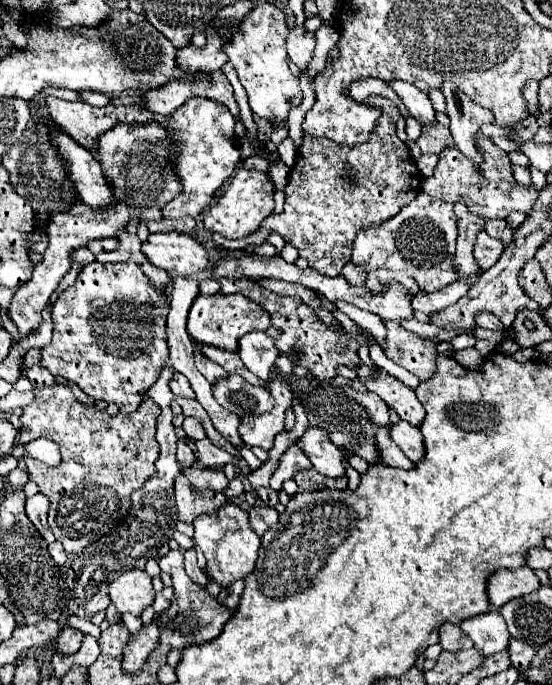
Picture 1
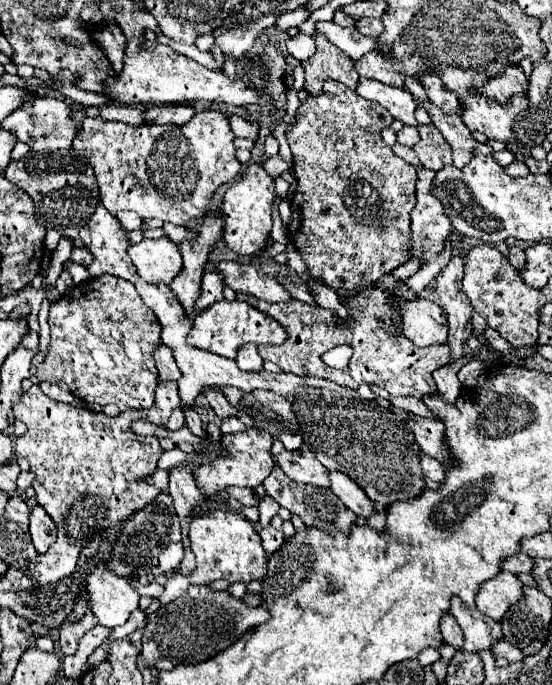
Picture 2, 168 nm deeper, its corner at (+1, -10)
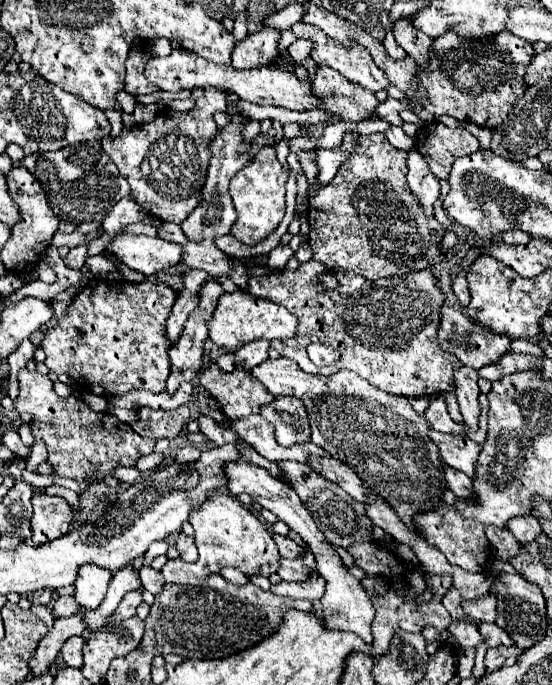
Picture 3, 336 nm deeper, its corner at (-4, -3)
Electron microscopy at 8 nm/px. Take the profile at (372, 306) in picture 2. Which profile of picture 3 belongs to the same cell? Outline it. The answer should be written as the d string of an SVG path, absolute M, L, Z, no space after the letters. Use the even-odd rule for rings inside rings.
M308 260L306 264L300 264L298 270L274 270L260 278L250 278L248 292L272 300L276 304L282 304L288 312L292 312L298 318L298 332L296 336L287 340L271 340L270 346L276 348L276 352L284 358L296 360L298 366L304 372L330 376L338 370L352 370L360 378L368 380L372 386L386 390L388 394L396 396L440 396L454 388L452 374L456 368L460 368L460 360L452 356L450 352L444 352L436 340L436 332L440 326L440 308L444 306L444 292L438 286L436 274L432 270L420 270L412 272L408 276L392 276L382 280L366 280L358 274L344 272L344 270L328 270L324 264L316 260ZM332 272L338 280L338 286L334 290L328 290L320 282L320 274ZM310 342L326 344L340 352L340 360L334 366L318 368L312 364L312 360L306 354L306 346Z

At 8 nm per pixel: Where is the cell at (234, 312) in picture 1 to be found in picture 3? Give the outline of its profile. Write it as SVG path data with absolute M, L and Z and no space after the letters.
M238 290L232 294L222 294L218 300L218 306L214 310L212 320L208 322L208 336L214 344L234 352L246 342L266 338L266 340L286 340L296 334L296 316L290 314L284 306L276 302L268 302L264 298L256 298L246 290Z

